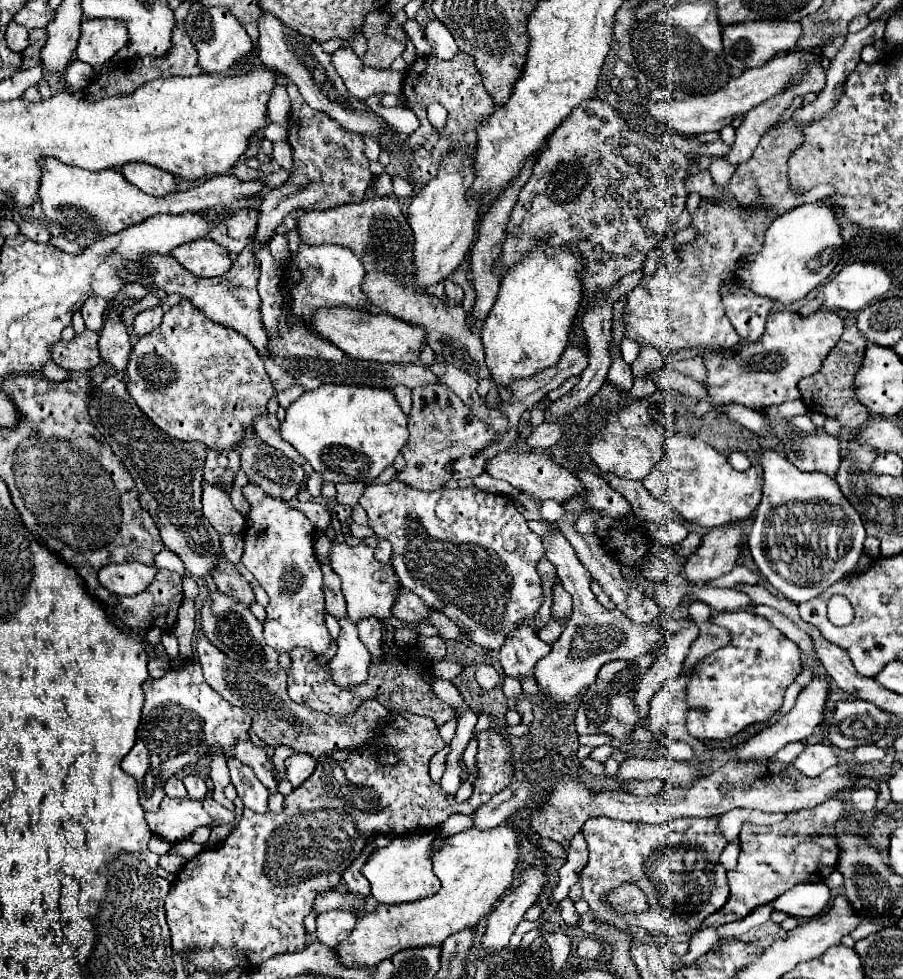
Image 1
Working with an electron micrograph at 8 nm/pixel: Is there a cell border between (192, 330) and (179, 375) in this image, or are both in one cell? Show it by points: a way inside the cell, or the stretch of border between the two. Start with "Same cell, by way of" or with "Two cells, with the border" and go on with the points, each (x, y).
Same cell, by way of (189, 353)

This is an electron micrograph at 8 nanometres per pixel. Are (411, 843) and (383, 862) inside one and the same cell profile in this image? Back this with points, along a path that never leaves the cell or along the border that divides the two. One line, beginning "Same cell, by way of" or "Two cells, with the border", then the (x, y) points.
Same cell, by way of (400, 853)

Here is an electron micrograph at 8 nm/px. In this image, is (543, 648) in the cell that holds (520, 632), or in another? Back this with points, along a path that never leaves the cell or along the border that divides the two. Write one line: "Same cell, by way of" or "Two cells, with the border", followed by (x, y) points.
Same cell, by way of (531, 641)

